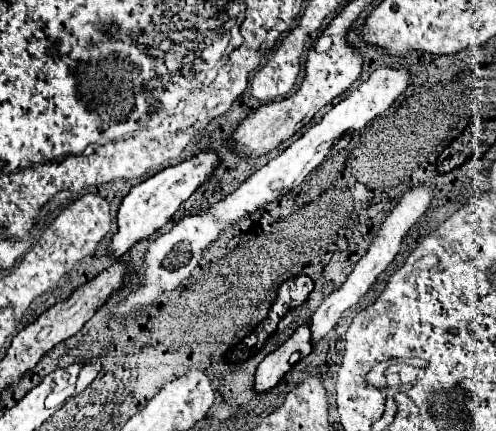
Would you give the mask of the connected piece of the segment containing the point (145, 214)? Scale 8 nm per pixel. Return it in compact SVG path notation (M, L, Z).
M204 150L200 152L198 156L186 160L186 162L180 162L176 166L170 166L162 172L158 172L156 176L136 184L130 194L122 200L122 206L118 210L118 232L112 236L110 244L108 244L108 254L118 260L122 258L126 252L130 252L130 248L148 238L150 234L158 232L164 224L168 224L174 216L174 212L178 210L178 206L188 200L194 190L210 178L212 170L218 166L218 156L212 152L212 150Z

